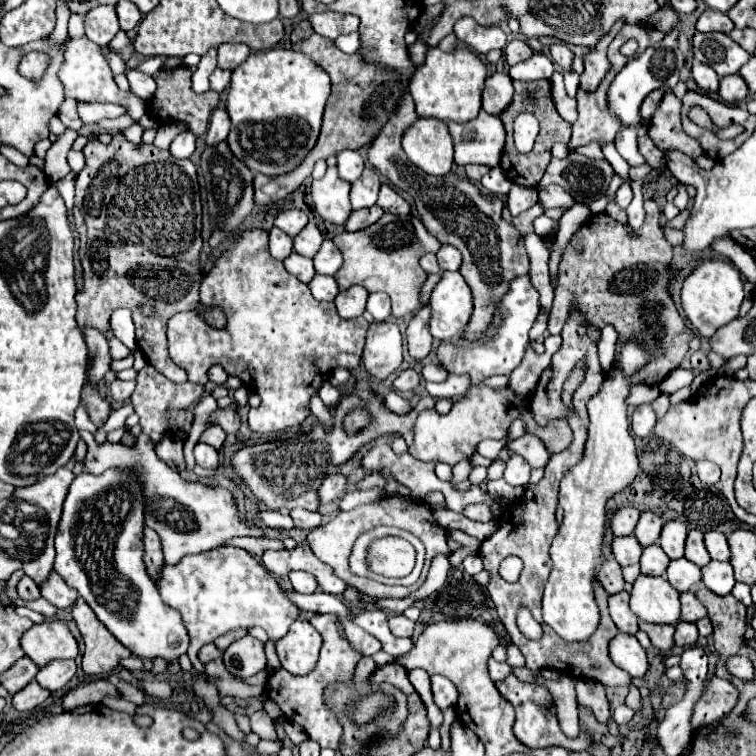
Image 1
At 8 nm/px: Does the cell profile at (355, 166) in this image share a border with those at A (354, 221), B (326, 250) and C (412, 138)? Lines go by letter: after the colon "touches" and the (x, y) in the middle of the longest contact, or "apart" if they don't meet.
A: apart
B: apart
C: apart

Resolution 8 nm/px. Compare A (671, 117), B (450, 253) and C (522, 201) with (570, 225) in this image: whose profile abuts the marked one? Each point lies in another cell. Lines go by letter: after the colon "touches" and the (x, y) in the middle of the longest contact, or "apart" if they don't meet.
A: apart
B: apart
C: apart

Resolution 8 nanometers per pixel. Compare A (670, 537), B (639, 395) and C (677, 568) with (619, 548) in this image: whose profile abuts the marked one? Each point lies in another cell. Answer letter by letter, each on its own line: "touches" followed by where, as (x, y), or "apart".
A: apart
B: apart
C: apart

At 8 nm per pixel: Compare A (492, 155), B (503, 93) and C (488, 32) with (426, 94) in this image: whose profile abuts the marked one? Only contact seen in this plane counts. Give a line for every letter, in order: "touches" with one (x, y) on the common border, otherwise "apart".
A: touches (465, 121)
B: touches (482, 92)
C: touches (473, 50)

